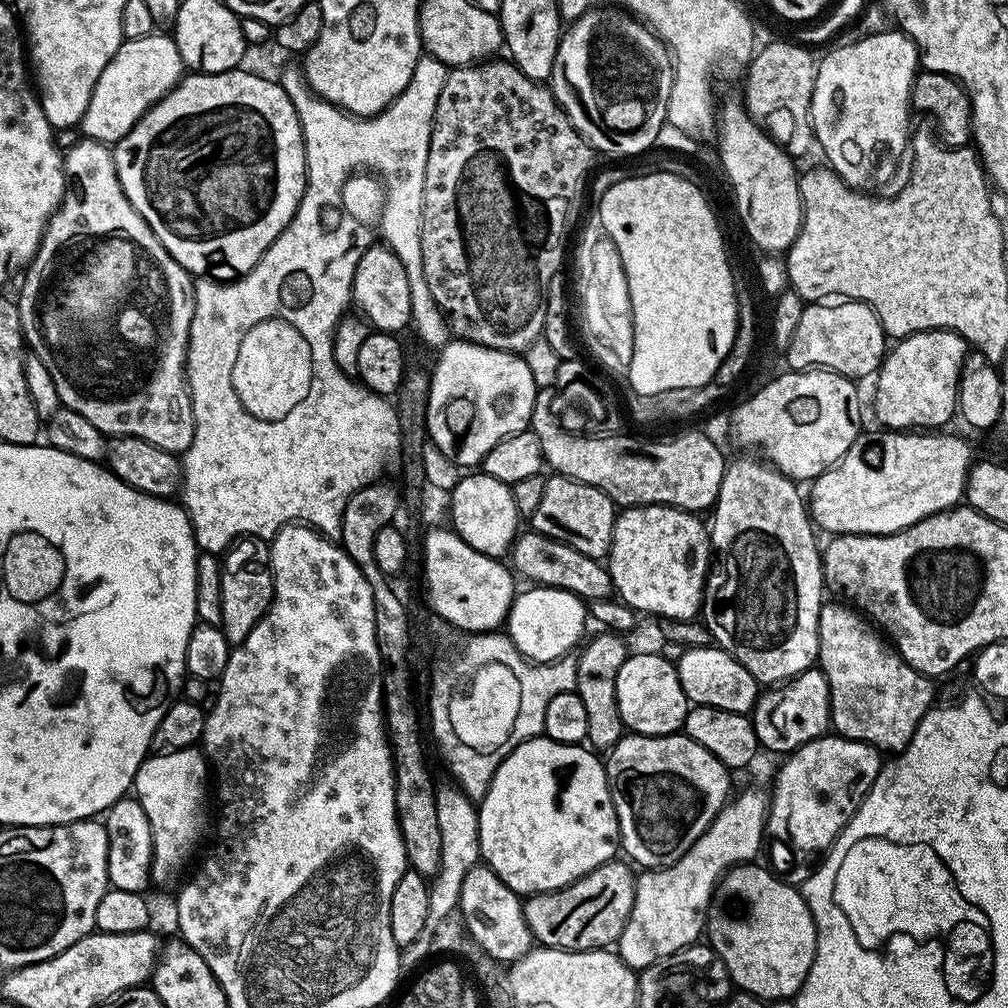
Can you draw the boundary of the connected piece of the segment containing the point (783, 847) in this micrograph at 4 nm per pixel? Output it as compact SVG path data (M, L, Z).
M825 734L806 742L796 751L787 753L783 760L784 765L777 770L776 781L773 782L772 788L770 787L768 801L766 832L771 840L773 836L771 867L781 868L776 869L781 873L792 872L796 868L800 878L804 878L810 871L810 865L817 859L816 852L827 853L832 843L840 837L840 831L848 825L850 818L866 798L874 778L878 778L880 773L882 756L870 744L848 740L839 734Z

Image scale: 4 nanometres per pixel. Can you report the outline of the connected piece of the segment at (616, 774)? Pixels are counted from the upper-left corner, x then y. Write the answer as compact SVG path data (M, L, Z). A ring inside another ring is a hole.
M625 734L607 753L608 785L618 814L620 843L622 852L633 865L641 864L644 870L669 868L714 822L714 818L724 809L730 799L728 792L729 769L725 768L710 750L698 746L698 742L683 734L670 736L641 736Z

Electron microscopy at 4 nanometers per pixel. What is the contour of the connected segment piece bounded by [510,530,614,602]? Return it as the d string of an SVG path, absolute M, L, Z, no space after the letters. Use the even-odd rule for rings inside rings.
M524 530L517 535L516 541L512 543L510 564L521 577L524 575L526 579L532 580L528 582L533 585L561 588L573 592L585 602L607 600L614 592L610 574L601 561L590 558L586 554L578 554L578 550L549 536L543 536L540 532Z

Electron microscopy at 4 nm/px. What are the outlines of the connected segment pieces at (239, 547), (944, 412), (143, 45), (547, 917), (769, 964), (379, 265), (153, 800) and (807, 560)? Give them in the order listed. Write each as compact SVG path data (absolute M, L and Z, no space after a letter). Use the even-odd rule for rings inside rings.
M241 538L227 549L220 570L222 574L222 622L219 628L226 634L228 643L240 644L258 626L272 604L274 586L270 567L270 544L267 540Z
M951 330L934 332L914 332L910 336L897 339L884 357L884 363L875 373L876 380L876 416L888 430L940 430L948 424L958 412L956 399L960 389L960 374L964 371L964 362L970 352L970 345L964 337Z
M153 34L124 40L94 86L90 106L82 121L83 135L99 144L116 145L130 134L146 110L153 108L174 85L180 83L185 72L182 54L178 54L178 46L171 35Z
M613 858L565 888L527 897L523 901L524 917L533 941L546 948L561 948L567 952L604 950L615 945L634 906L637 873L631 870L623 859Z
M756 862L739 864L737 868L724 873L724 879L717 884L712 906L708 910L706 940L726 966L728 976L739 991L754 994L765 1002L792 1000L800 991L802 982L806 982L806 974L810 974L810 966L814 962L816 923L801 889L791 888L786 881L779 880L784 878L758 865Z
M377 242L362 254L352 279L351 303L355 311L368 321L377 332L400 334L412 323L412 287L406 266L396 257L393 249Z
M196 746L174 750L174 754L145 756L136 771L134 796L149 818L153 836L151 883L168 884L183 870L184 863L195 854L196 847L203 842L208 832L208 808L204 805L210 800L210 765L207 756Z
M744 454L741 460L736 460L727 465L724 469L722 486L718 490L718 498L711 509L712 524L710 520L710 548L714 553L714 559L710 564L708 579L704 586L704 602L702 605L702 620L708 627L708 632L713 636L715 643L719 647L727 650L732 657L750 674L760 686L779 686L785 680L792 680L798 674L802 674L808 668L817 663L820 655L820 606L825 603L826 589L824 587L824 561L822 559L822 548L816 545L817 529L814 527L810 515L809 505L806 503L806 496L799 492L797 481L792 480L786 474L782 474L771 464L763 459L751 460L751 455Z

